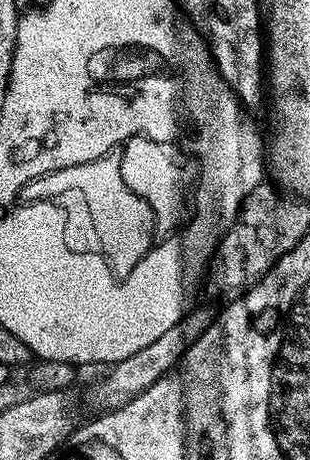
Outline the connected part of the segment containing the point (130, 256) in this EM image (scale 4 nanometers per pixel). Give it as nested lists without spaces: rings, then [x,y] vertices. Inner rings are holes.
[[[109,153],[92,159],[89,163],[63,167],[60,174],[49,176],[39,183],[31,179],[24,186],[22,195],[25,200],[30,201],[35,196],[53,195],[70,187],[80,187],[84,195],[87,195],[92,212],[95,214],[96,224],[99,224],[100,233],[103,235],[105,247],[111,252],[117,271],[128,271],[132,263],[140,261],[140,251],[144,251],[144,247],[154,246],[156,218],[148,202],[135,195],[122,181],[119,154]]]

